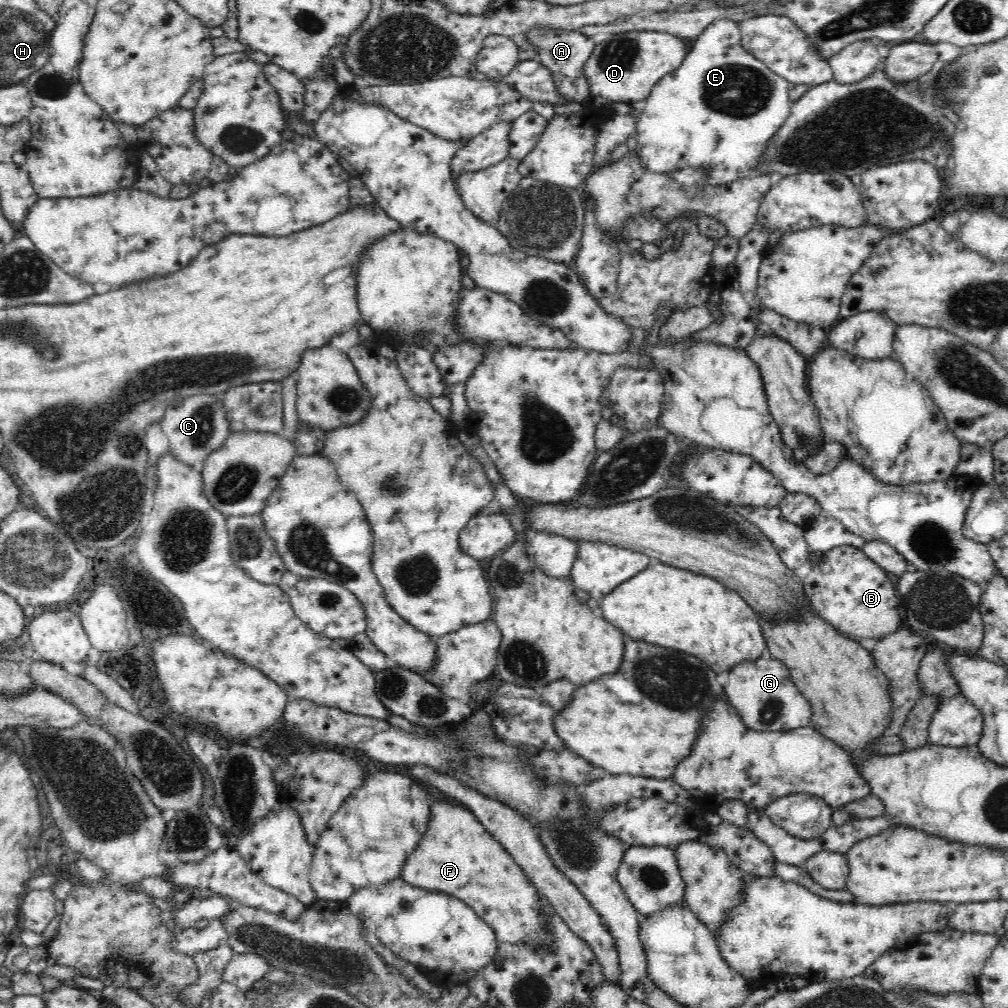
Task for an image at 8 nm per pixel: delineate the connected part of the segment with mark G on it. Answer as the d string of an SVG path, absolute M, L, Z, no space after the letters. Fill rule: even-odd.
M774 657L746 660L728 672L725 694L738 716L750 729L759 732L786 732L811 726L812 709L808 699L791 679L789 668Z

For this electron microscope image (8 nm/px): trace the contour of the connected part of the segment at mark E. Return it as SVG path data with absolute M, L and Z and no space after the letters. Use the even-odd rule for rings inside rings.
M728 19L718 20L710 24L700 35L698 39L689 43L687 56L684 58L682 66L676 68L674 72L663 76L654 85L652 92L645 98L645 108L636 126L637 153L642 168L645 168L648 172L667 173L680 170L684 167L694 167L706 171L706 175L708 175L708 180L706 181L708 181L710 185L730 184L730 182L734 182L734 180L759 174L759 172L755 172L756 166L760 164L760 160L762 160L762 156L764 156L764 150L766 150L766 146L768 146L768 140L780 130L780 127L786 123L788 116L790 116L792 102L788 97L789 82L781 76L778 76L775 72L772 72L763 62L760 62L760 60L743 48L741 30L736 21Z

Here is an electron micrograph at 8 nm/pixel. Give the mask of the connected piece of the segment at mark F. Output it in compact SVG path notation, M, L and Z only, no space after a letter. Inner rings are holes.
M430 801L428 828L414 852L406 858L402 866L401 878L408 884L428 891L447 892L466 903L474 912L494 929L499 944L534 945L550 947L553 937L548 929L550 913L540 903L539 890L533 885L520 865L514 862L509 852L484 828L471 810L456 802Z

